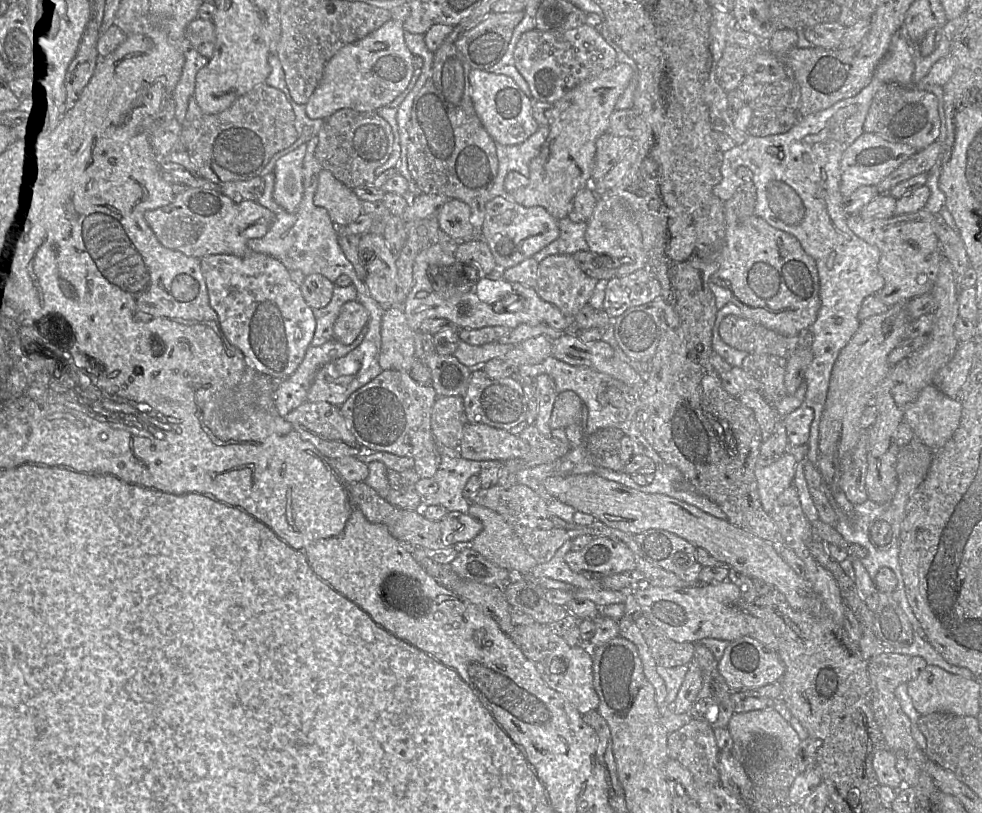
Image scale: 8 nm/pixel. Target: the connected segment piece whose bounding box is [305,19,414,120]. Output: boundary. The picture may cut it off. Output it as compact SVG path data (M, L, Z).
M392 19L365 38L344 46L328 61L319 85L305 105L306 115L325 120L344 108L376 111L407 88L413 73L413 54L404 40L403 22Z

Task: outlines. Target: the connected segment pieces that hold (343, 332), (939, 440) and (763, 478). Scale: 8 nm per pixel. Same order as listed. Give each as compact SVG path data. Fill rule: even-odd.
M358 301L344 303L332 326L332 337L343 344L352 343L369 321L368 310Z
M934 384L926 386L904 415L921 441L932 451L941 449L954 435L962 416L959 399L944 395Z
M785 452L777 461L771 465L756 466L755 476L758 493L762 507L768 514L771 513L777 497L789 486L793 485L796 458Z

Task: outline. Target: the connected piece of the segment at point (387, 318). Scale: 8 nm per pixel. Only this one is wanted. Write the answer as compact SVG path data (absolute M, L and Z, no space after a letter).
M402 307L384 311L381 319L381 350L379 365L382 371L410 372L415 356L415 332L410 328Z

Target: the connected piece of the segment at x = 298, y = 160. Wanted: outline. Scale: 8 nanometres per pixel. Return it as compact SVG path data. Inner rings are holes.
M307 145L279 158L275 164L273 200L286 212L293 213L303 197L303 159Z

